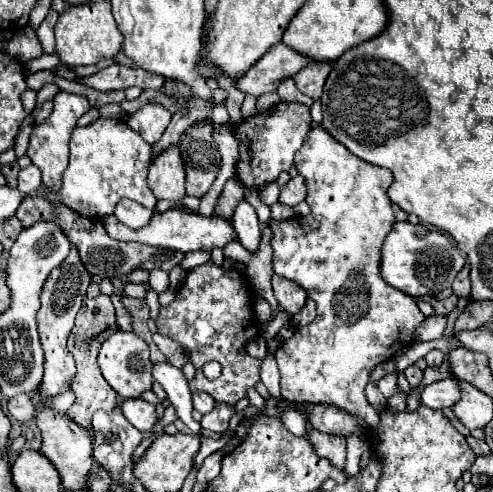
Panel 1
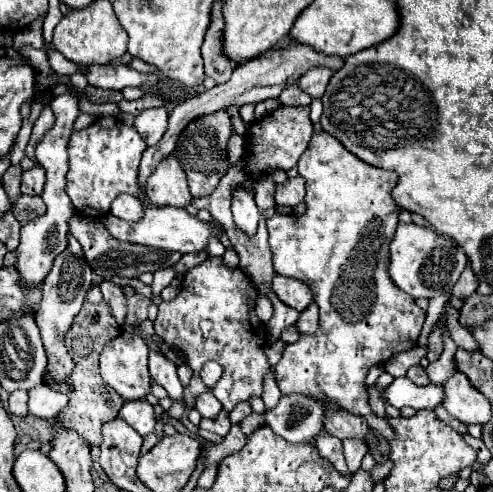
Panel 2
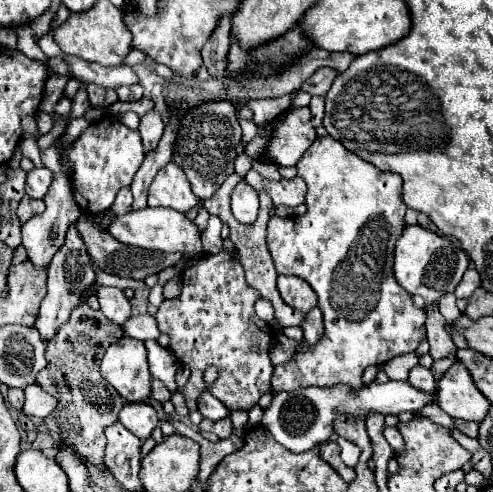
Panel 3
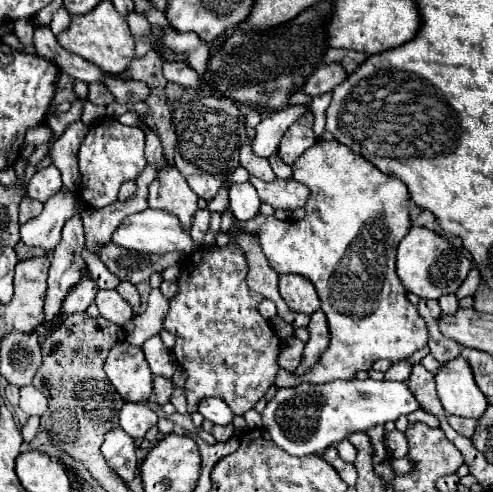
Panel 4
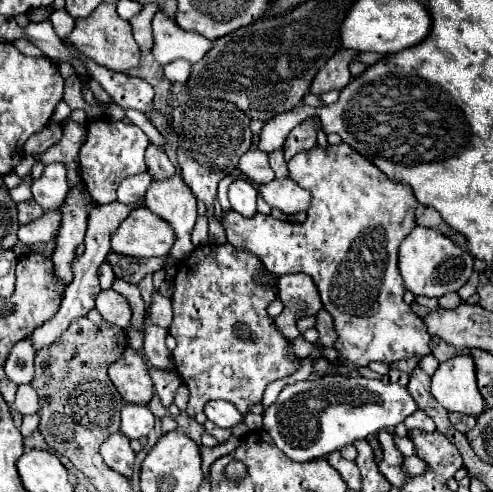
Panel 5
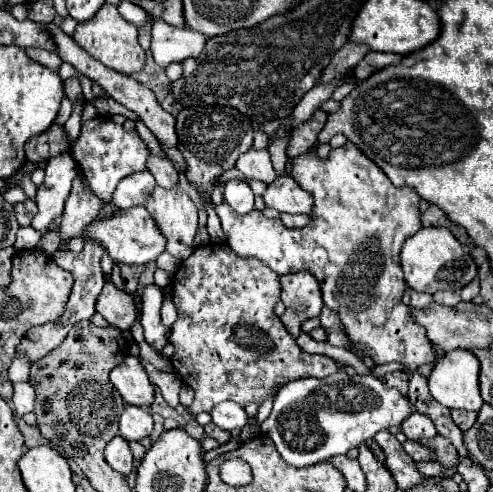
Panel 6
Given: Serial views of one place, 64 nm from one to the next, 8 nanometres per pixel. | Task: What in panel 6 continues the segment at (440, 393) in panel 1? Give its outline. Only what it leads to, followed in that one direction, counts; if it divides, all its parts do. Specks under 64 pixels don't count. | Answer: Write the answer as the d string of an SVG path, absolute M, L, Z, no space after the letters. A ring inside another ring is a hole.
M344 370L328 378L300 378L280 388L270 416L264 420L264 434L272 438L280 456L292 466L326 462L336 454L358 448L376 432L400 426L414 412L408 396L386 388L374 376L348 376Z

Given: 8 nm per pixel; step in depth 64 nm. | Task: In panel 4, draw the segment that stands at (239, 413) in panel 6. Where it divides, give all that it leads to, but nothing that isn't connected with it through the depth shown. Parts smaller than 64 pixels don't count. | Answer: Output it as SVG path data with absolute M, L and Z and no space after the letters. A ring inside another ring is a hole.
M204 398L200 400L200 414L208 420L212 420L214 424L228 424L232 422L234 418L234 412L222 402L222 400L216 400L216 398Z

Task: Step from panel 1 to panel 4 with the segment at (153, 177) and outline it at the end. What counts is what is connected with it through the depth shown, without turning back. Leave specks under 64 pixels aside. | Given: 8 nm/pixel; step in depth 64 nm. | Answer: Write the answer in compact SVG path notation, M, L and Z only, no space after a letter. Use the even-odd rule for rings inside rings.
M168 166L166 170L162 170L148 190L148 206L176 214L184 228L192 226L192 218L198 208L196 202L198 196L190 190L188 182L176 166Z

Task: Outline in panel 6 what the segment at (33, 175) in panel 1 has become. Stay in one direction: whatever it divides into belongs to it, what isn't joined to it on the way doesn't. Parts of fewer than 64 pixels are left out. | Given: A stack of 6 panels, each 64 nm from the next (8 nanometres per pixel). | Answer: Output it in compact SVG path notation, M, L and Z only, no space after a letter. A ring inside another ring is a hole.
M60 154L48 160L44 172L46 172L44 182L38 186L38 192L36 192L38 214L34 216L32 226L40 228L40 232L46 234L52 222L64 210L64 202L70 194L72 180L78 174L78 166L70 154Z

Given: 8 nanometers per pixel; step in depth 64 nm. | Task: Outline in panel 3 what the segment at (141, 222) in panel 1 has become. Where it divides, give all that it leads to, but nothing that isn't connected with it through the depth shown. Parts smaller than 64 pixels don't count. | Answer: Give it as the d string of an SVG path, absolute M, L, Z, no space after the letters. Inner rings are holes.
M122 188L120 192L118 192L118 196L116 196L116 200L114 200L114 204L112 204L112 208L110 208L116 216L124 216L124 214L130 214L132 212L132 192L130 192L130 188Z

